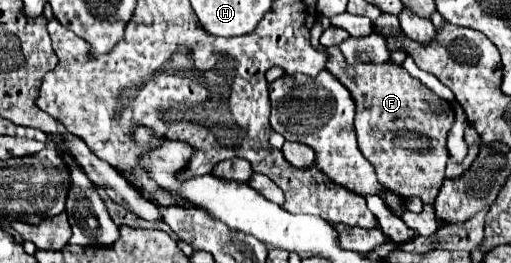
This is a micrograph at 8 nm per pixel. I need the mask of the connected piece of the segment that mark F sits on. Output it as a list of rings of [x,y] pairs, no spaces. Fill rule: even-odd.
[[[338,47],[330,49],[330,65],[326,65],[326,69],[330,73],[334,73],[334,77],[338,77],[346,89],[350,89],[354,103],[356,103],[356,119],[354,119],[354,127],[356,127],[356,135],[358,135],[358,147],[362,151],[362,155],[374,165],[378,181],[382,185],[386,185],[386,189],[400,193],[404,197],[420,197],[424,203],[434,205],[434,199],[438,195],[438,189],[444,181],[444,169],[448,163],[448,149],[446,149],[446,137],[450,127],[454,125],[454,111],[452,105],[446,103],[444,99],[436,97],[430,89],[426,89],[418,79],[412,79],[406,69],[402,65],[396,65],[392,61],[384,61],[384,63],[358,63],[358,65],[350,65],[344,61],[342,53]],[[402,131],[412,131],[416,135],[422,137],[422,141],[416,141],[416,147],[410,151],[394,151],[394,133],[402,133]]]

